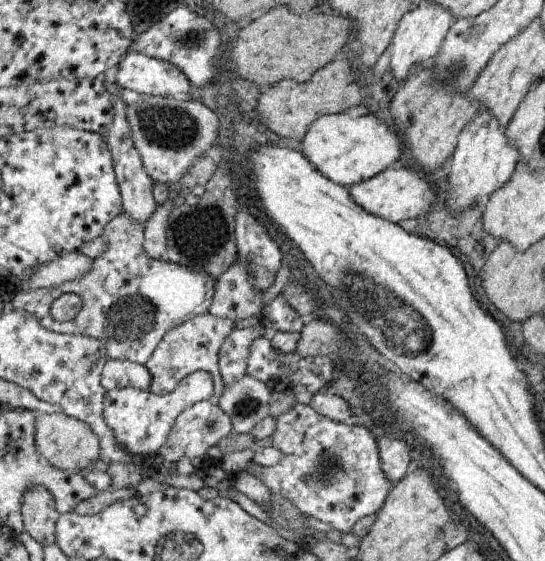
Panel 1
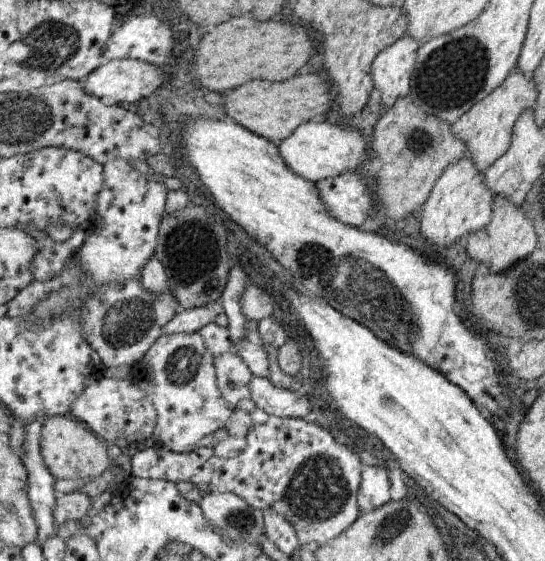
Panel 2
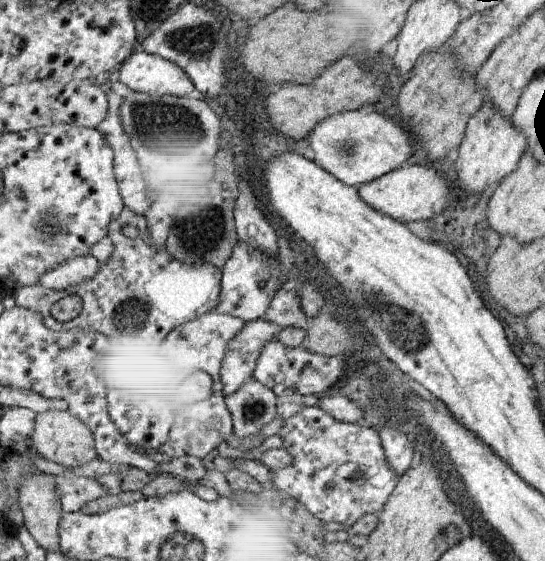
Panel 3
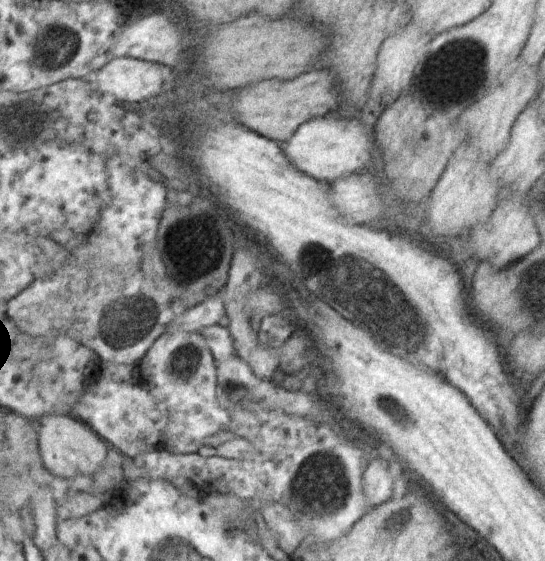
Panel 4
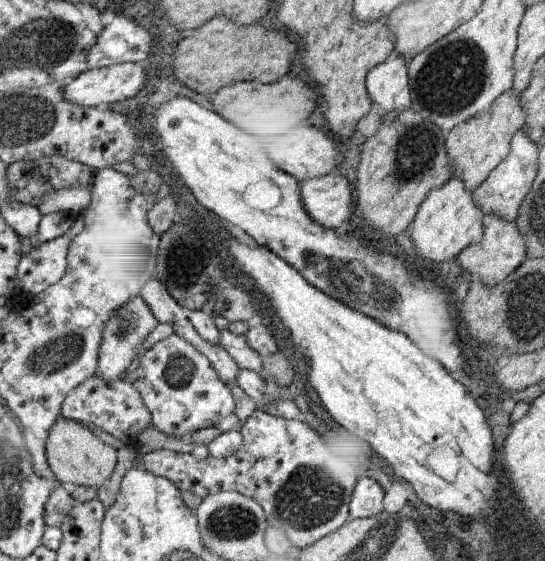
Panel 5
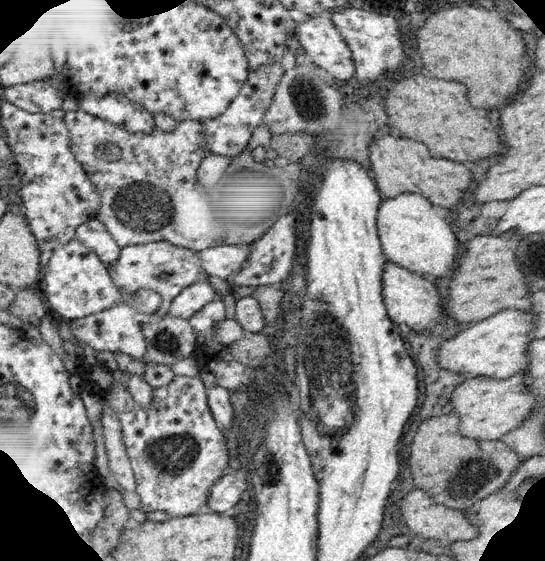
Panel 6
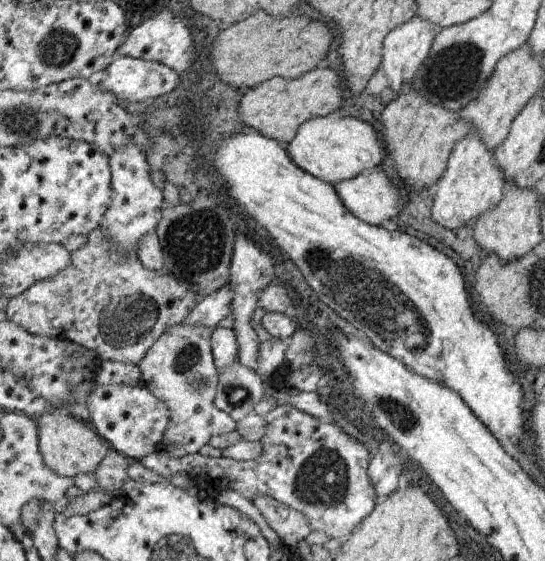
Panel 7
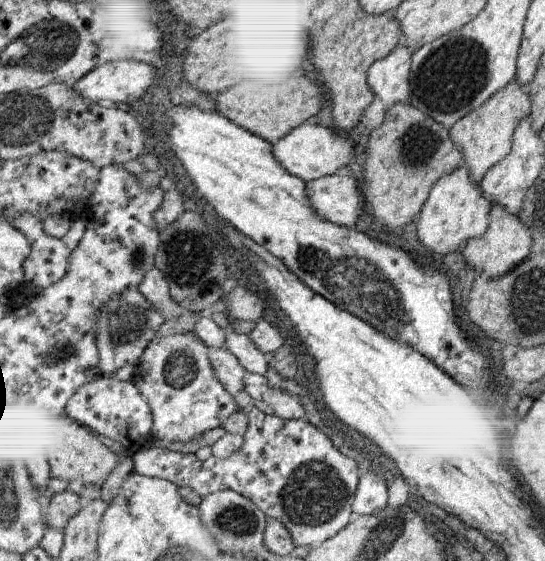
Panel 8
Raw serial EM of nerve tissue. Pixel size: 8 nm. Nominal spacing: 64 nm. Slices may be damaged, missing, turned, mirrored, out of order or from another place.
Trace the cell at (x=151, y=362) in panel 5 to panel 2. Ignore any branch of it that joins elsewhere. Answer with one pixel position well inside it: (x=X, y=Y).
(x=180, y=375)

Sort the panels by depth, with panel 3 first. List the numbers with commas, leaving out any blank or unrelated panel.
3, 1, 6, 7, 4, 2, 8, 5

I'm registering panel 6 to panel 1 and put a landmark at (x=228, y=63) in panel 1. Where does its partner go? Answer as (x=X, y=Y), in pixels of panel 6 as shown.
(x=394, y=95)

